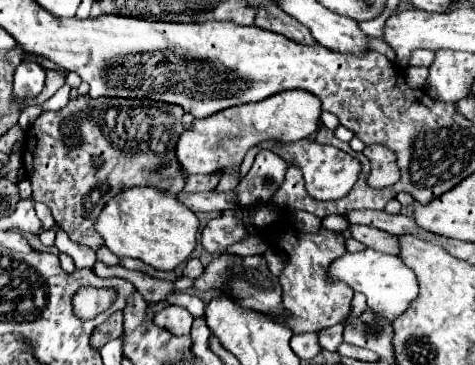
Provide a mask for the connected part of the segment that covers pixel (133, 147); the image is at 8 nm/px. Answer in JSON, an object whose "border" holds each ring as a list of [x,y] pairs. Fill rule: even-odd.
{"border":[[[79,95],[61,111],[43,111],[27,129],[23,141],[23,167],[33,185],[33,199],[51,209],[55,223],[61,225],[71,241],[97,251],[105,245],[105,241],[101,241],[101,235],[95,231],[95,221],[107,201],[111,201],[117,193],[129,187],[157,187],[159,191],[167,191],[171,195],[181,193],[185,175],[175,157],[175,145],[183,133],[181,115],[183,109],[177,105],[173,107],[141,99],[91,99],[89,95]]]}

